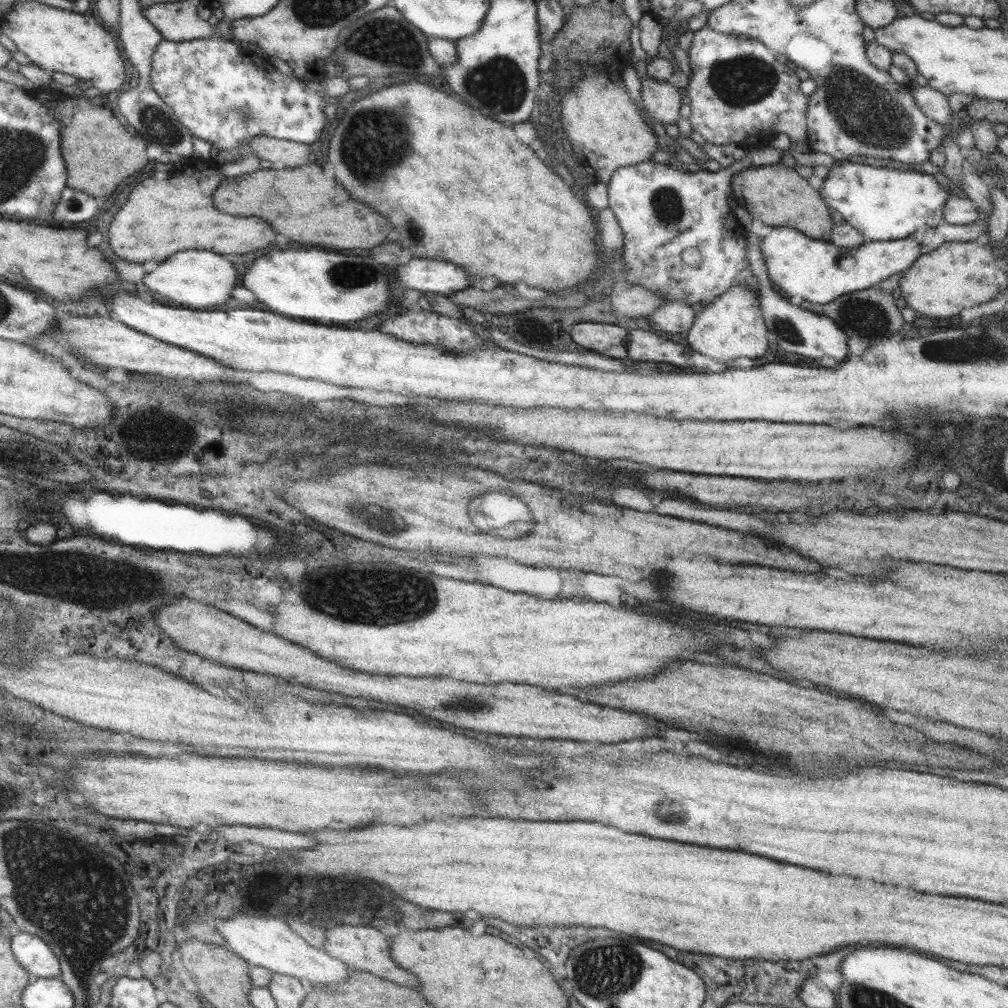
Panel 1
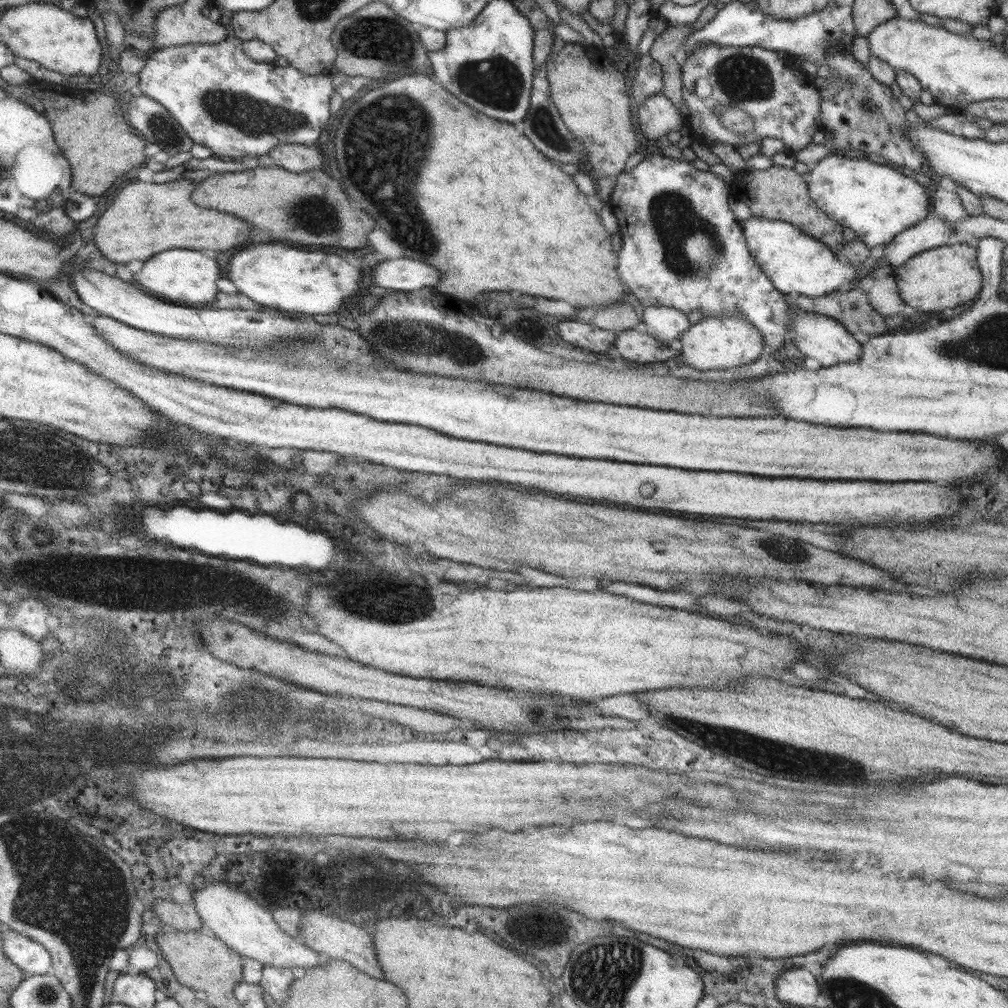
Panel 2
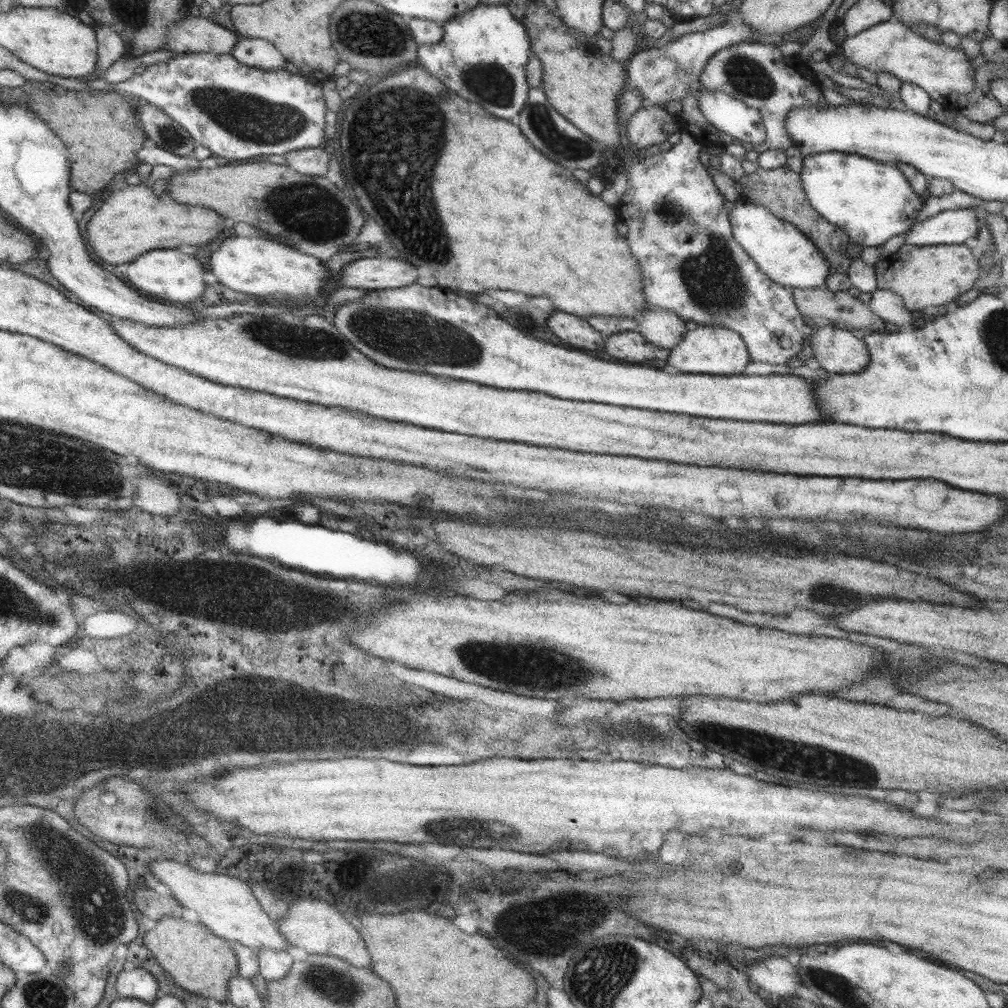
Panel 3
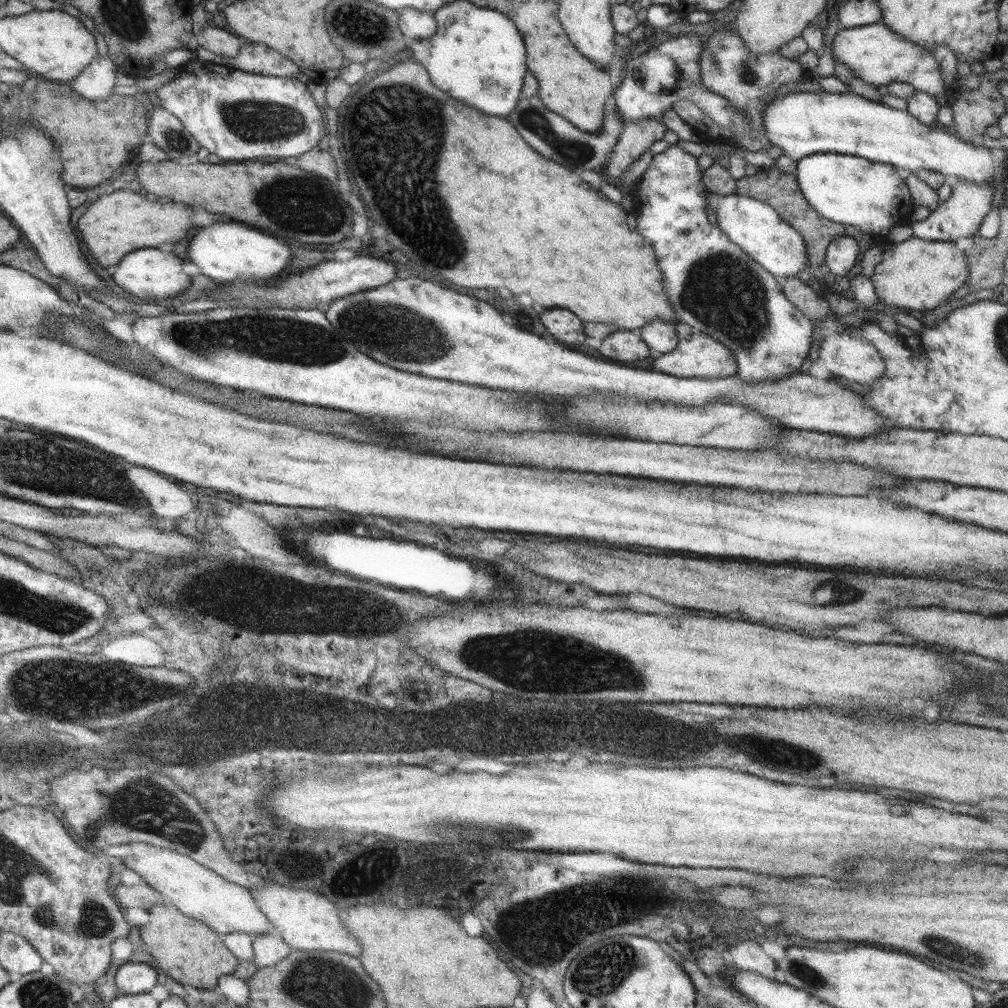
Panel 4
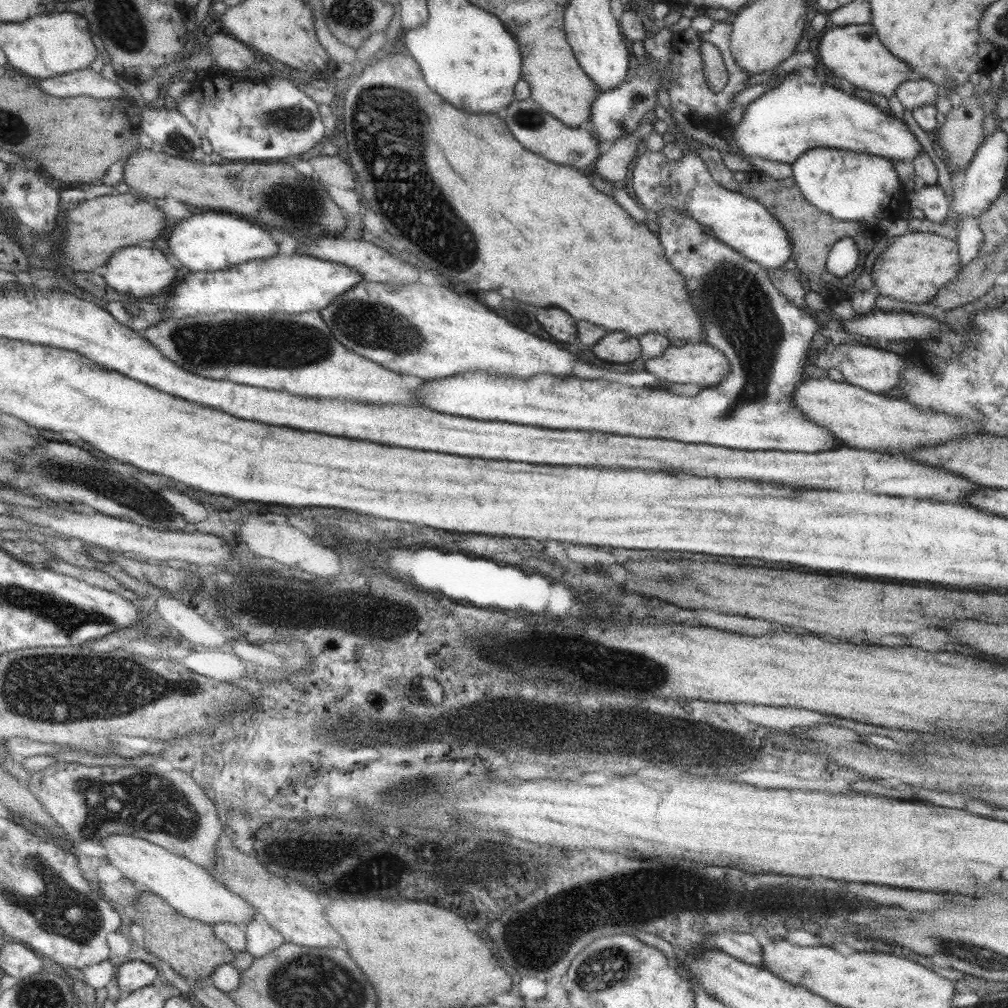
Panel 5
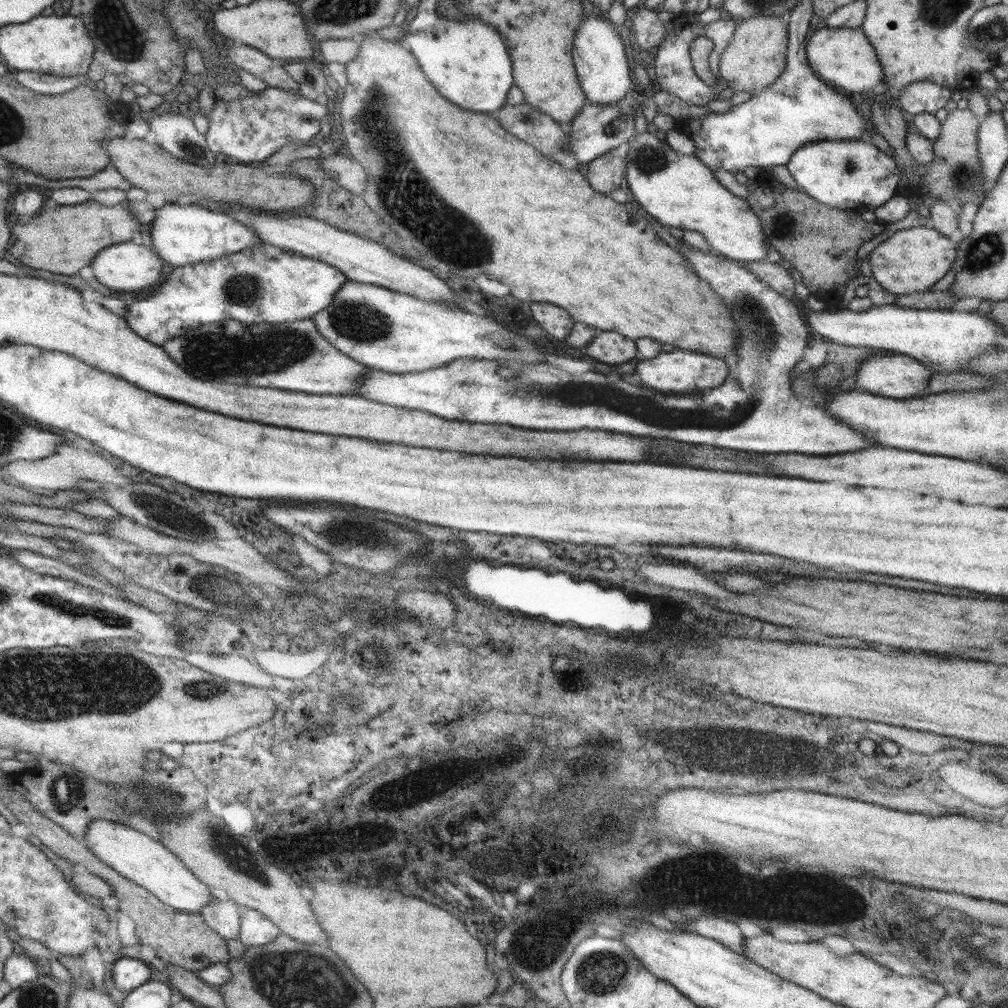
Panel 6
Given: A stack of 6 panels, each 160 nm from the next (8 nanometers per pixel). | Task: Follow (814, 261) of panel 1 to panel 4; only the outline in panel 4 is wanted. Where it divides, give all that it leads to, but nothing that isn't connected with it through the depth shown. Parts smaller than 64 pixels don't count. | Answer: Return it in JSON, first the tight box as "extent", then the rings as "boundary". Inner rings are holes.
{"extent":[705,179,994,277],"boundary":[[[957,179],[951,186],[951,193],[945,201],[941,201],[929,215],[921,221],[912,220],[909,227],[912,237],[921,240],[941,240],[941,242],[955,242],[959,237],[974,237],[983,217],[990,211],[993,200],[994,186],[989,183],[974,183],[965,179]],[[709,192],[705,209],[731,243],[774,277],[795,277],[798,271],[806,268],[806,250],[801,235],[783,222],[772,206],[737,193],[715,195]]]}

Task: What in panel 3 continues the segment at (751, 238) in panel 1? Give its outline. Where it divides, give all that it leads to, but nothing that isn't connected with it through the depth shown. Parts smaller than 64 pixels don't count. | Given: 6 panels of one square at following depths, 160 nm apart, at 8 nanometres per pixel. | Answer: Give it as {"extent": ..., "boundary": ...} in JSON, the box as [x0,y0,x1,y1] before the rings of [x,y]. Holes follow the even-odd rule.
{"extent":[805,322,870,375],"boundary":[[[821,322],[819,329],[808,330],[805,344],[810,345],[812,357],[830,375],[859,372],[868,365],[870,359],[864,339],[856,338],[847,329],[840,329],[830,322]]]}

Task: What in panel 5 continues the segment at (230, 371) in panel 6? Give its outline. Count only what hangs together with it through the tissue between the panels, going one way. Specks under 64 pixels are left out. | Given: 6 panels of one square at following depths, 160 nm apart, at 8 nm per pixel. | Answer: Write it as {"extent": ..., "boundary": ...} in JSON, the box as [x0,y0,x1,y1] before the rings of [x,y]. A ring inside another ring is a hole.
{"extent":[143,311,425,405],"boundary":[[[318,311],[303,312],[297,316],[272,314],[263,318],[261,322],[255,322],[255,318],[239,316],[236,313],[201,314],[157,322],[147,327],[143,334],[159,352],[197,376],[287,392],[300,397],[343,399],[374,405],[422,405],[416,400],[416,392],[425,386],[424,379],[415,388],[413,386],[408,388],[405,382],[401,381],[401,374],[387,370],[380,364],[347,350],[335,340]]]}

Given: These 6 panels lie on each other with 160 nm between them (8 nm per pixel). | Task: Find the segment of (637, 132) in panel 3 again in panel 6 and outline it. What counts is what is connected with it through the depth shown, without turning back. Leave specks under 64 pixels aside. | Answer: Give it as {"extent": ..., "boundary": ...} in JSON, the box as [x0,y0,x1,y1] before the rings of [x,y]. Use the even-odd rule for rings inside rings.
{"extent":[585,153,624,196],"boundary":[[[605,153],[589,163],[585,180],[595,192],[609,196],[615,188],[619,188],[624,168],[624,158]]]}

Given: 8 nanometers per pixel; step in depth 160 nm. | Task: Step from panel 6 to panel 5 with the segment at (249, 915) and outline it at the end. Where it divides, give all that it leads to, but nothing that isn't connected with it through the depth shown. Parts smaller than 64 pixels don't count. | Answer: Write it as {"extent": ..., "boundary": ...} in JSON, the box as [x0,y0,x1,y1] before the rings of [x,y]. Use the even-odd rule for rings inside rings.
{"extent":[242,914,284,957],"boundary":[[[255,914],[249,922],[243,924],[242,929],[246,938],[245,951],[253,957],[260,957],[271,952],[284,941],[284,938],[259,914]]]}

